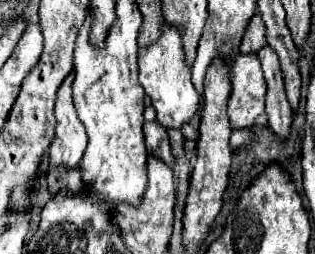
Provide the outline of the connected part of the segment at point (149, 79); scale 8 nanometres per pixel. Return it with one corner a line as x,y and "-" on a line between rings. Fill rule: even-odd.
164,21
160,39
138,49
138,67
140,67
140,85
144,87
146,95
150,95
162,127
180,129
182,123
188,123
194,117
198,117
200,95
192,85
192,71
186,63
182,31
178,27
172,27

